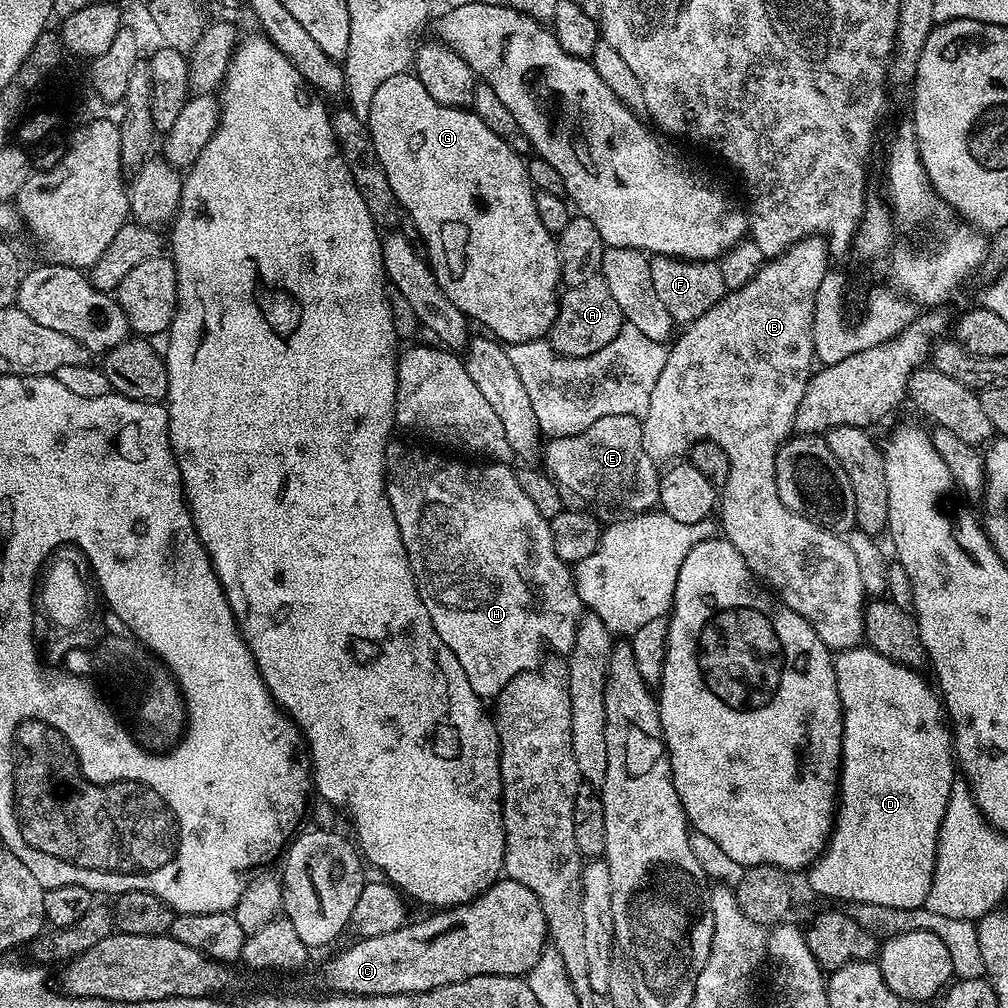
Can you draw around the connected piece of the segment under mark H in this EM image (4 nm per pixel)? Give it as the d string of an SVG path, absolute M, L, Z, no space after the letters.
M389 443L386 450L384 485L388 491L388 501L394 510L394 518L398 522L398 530L402 534L402 542L406 546L408 564L416 579L418 594L426 606L426 614L430 614L430 622L434 622L434 630L438 630L438 638L442 638L442 642L446 642L446 646L454 650L454 658L462 662L462 670L466 670L474 694L478 694L481 698L494 698L515 676L537 668L540 661L545 659L544 648L552 648L548 650L556 654L567 654L572 651L582 615L582 605L576 593L576 584L572 581L572 568L564 564L562 558L558 558L558 554L554 554L554 538L550 521L542 514L538 514L534 502L530 502L529 496L522 491L522 486L518 486L518 478L509 465L465 462L463 459L453 458L439 451L427 452L426 449L415 448L412 444L396 443Z

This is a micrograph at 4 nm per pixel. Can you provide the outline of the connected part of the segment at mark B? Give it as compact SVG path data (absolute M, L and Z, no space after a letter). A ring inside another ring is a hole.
M819 235L806 236L802 240L797 240L781 256L773 256L763 264L754 274L754 278L750 278L750 282L746 282L741 288L731 289L717 304L710 306L710 310L706 310L706 314L702 314L702 318L687 325L681 331L684 333L680 337L677 335L671 341L666 366L662 366L662 374L658 374L658 382L654 382L654 394L650 394L650 410L646 410L646 414L642 417L642 442L646 446L646 454L650 454L650 458L657 462L675 461L703 440L718 442L718 446L722 446L722 450L726 450L726 454L730 458L730 478L726 478L726 482L722 486L722 495L718 500L718 524L722 529L723 539L729 540L738 550L738 554L742 554L742 558L753 576L763 581L773 593L778 594L778 598L786 606L790 606L790 610L794 610L799 616L806 618L806 622L810 622L810 626L818 634L818 638L822 638L822 642L828 649L843 650L857 647L865 639L866 593L858 571L858 562L854 559L854 550L850 550L847 539L843 535L827 532L825 528L819 528L814 522L794 514L794 510L787 508L782 502L782 498L778 498L778 486L776 485L776 455L780 445L793 435L798 414L798 402L802 402L802 394L806 394L808 381L814 375L814 367L812 368L816 355L812 341L814 298L818 294L818 286L821 284L822 278L826 278L826 274L830 271L828 260L830 261L828 245Z

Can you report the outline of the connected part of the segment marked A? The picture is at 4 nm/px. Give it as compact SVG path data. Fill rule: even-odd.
M603 276L586 278L582 286L568 288L559 297L556 317L552 323L550 343L554 351L561 356L589 356L602 346L606 346L620 333L626 321L622 310L618 310L618 302L614 302L614 294L610 294L610 286L606 286Z

